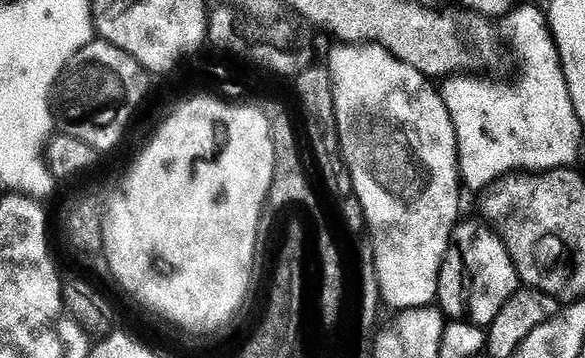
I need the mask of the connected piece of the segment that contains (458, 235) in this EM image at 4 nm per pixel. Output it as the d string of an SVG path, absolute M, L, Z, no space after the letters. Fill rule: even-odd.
M459 221L450 237L450 251L442 261L437 305L450 320L473 319L477 308L488 308L491 315L500 312L500 308L520 288L518 270L506 241L489 221L481 221Z

